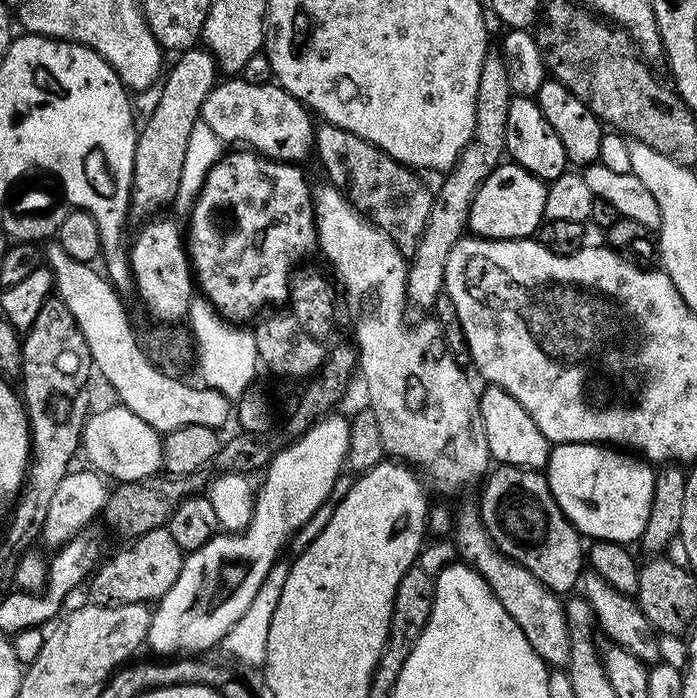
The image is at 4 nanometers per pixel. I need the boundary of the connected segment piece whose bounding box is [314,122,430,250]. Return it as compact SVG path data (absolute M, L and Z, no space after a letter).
M320 122L314 128L314 148L328 168L345 168L348 171L346 195L352 207L371 219L378 228L387 230L388 237L402 250L415 249L424 235L430 215L427 207L411 204L412 196L424 196L428 188L417 173L406 164L400 164L380 148L358 138L354 133L336 124Z

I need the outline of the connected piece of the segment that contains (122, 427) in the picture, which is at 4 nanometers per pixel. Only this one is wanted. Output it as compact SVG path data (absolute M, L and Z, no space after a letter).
M121 404L99 409L89 417L84 446L86 452L88 448L93 466L120 484L151 479L163 469L165 463L161 434Z

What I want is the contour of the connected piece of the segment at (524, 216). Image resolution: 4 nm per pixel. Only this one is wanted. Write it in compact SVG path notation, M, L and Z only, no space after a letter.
M501 163L481 184L472 199L467 227L488 240L527 240L535 237L545 223L549 185L519 164Z

